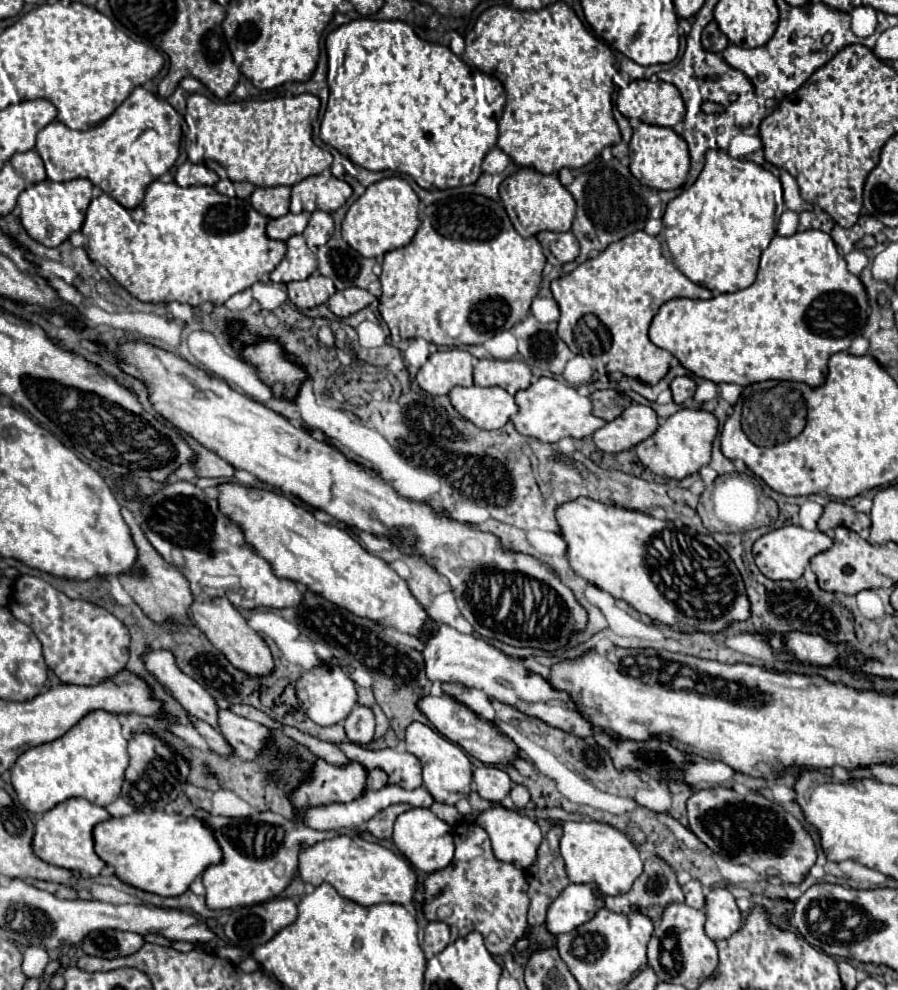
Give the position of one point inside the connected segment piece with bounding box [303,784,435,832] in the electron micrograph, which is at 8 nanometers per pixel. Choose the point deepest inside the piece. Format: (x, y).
(336, 817)

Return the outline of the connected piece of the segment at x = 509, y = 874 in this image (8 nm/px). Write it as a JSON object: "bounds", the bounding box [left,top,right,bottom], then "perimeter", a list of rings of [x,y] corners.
{"bounds":[423,824,529,956],"perimeter":[[[475,824],[457,826],[455,844],[457,844],[457,854],[453,862],[435,874],[429,874],[429,878],[425,880],[423,914],[427,920],[437,920],[439,906],[453,906],[451,908],[453,914],[445,920],[451,928],[451,938],[457,940],[473,930],[485,938],[491,932],[495,932],[499,936],[499,944],[497,946],[491,946],[489,942],[485,944],[493,956],[501,956],[515,944],[515,940],[527,928],[529,896],[527,896],[527,882],[523,878],[523,870],[519,870],[513,864],[497,860],[491,850],[487,834],[485,838],[481,838],[481,828]]]}

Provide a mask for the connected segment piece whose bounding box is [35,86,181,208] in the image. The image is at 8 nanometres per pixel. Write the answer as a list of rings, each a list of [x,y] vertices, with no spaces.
[[[135,88],[131,96],[101,124],[87,132],[77,132],[53,120],[37,134],[37,152],[45,162],[47,178],[65,182],[87,178],[121,206],[135,208],[143,200],[145,188],[163,176],[177,160],[181,144],[181,116],[161,96]]]

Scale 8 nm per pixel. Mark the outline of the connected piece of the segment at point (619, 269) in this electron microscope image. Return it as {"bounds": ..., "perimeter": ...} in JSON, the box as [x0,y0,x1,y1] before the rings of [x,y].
{"bounds":[551,230,713,384],"perimeter":[[[643,230],[633,232],[625,238],[621,238],[619,242],[609,244],[597,258],[591,258],[591,260],[583,262],[581,266],[577,266],[571,274],[553,280],[551,292],[561,310],[557,334],[559,334],[559,338],[563,338],[563,342],[569,346],[569,350],[573,354],[577,354],[577,352],[581,356],[591,354],[605,364],[607,372],[621,372],[625,376],[637,378],[647,384],[657,384],[667,374],[669,362],[673,360],[673,356],[667,350],[655,346],[647,336],[649,324],[651,324],[653,316],[657,314],[657,310],[661,308],[661,304],[665,304],[673,298],[707,300],[713,296],[713,292],[707,290],[705,286],[693,284],[685,274],[679,272],[679,268],[673,264],[671,259],[662,254],[662,237],[645,234]]]}

